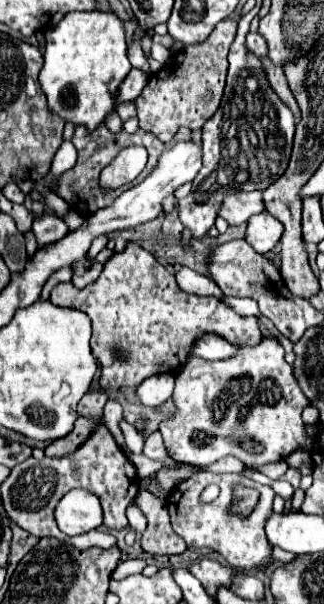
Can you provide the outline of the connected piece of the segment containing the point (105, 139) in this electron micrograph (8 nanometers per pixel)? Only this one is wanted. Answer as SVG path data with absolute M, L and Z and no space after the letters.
M105 125L97 127L97 131L85 131L85 127L75 127L75 133L73 133L73 145L77 149L77 163L73 169L65 171L61 177L59 177L59 187L57 187L57 195L63 197L67 201L67 205L75 211L81 211L81 215L89 217L93 215L97 209L101 207L107 207L111 205L119 195L121 191L125 191L125 185L123 187L117 187L117 189L103 189L99 185L99 173L103 171L105 165L109 165L109 161L113 161L113 157L123 149L123 147L129 147L129 145L143 145L147 151L149 151L149 161L147 161L147 169L143 169L143 173L131 181L129 185L135 187L137 183L141 183L155 167L157 167L157 159L161 155L161 151L167 149L165 143L161 143L153 133L147 133L143 129L137 129L135 133L127 133L125 129L121 129L119 133L111 133Z

